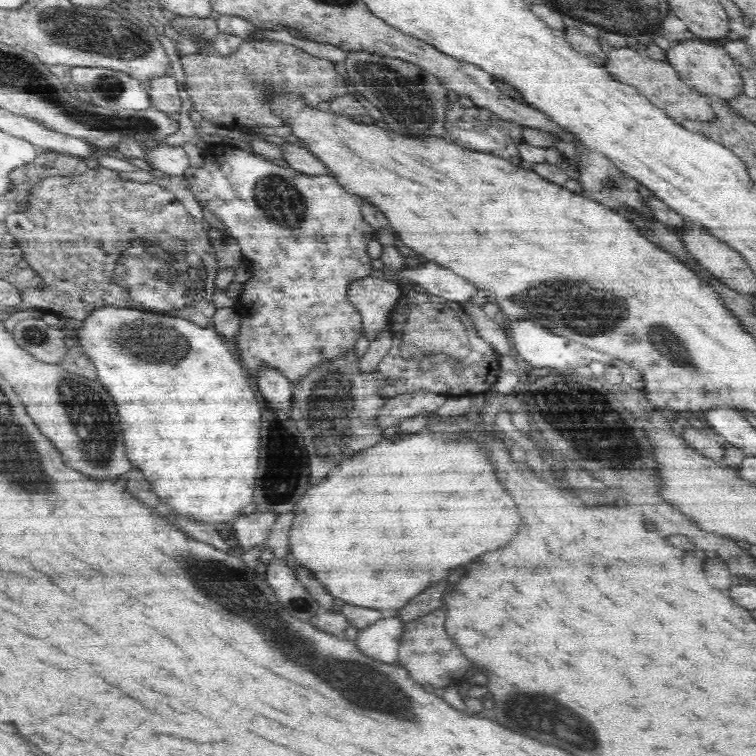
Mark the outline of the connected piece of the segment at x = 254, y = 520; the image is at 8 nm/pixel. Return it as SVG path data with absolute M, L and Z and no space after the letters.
M254 512L244 518L234 520L234 534L240 548L244 551L252 550L264 543L268 530L274 524L276 516L272 513Z

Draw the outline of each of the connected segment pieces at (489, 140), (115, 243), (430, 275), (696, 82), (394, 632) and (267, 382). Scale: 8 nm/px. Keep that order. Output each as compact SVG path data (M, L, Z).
M452 101L446 109L445 114L446 132L450 134L450 139L457 145L466 147L480 153L490 153L491 155L511 161L512 164L520 166L521 159L518 147L524 142L523 127L512 124L512 134L506 130L499 117L483 110L480 106L462 106L459 101Z
M99 165L99 167L93 169L88 168L82 174L51 176L37 184L31 198L31 205L26 212L6 217L6 226L9 227L9 231L17 238L25 254L25 264L30 269L34 269L47 283L46 288L43 289L25 289L20 291L19 307L21 309L40 309L53 312L61 316L64 320L69 318L80 320L80 318L86 318L85 313L90 309L92 304L96 304L96 302L108 302L109 304L161 310L174 316L188 318L192 322L196 322L198 325L204 327L212 323L212 315L216 309L214 304L216 290L214 279L217 276L218 270L215 266L214 252L212 251L210 241L207 240L208 229L188 213L184 205L176 199L175 195L157 183L122 180L120 178L120 171L110 170L110 168L103 167L103 165Z
M429 261L418 268L398 269L397 276L410 280L426 289L432 295L447 299L451 304L469 301L475 294L475 285L449 268Z
M680 40L667 51L667 61L680 75L680 78L700 94L711 99L729 101L744 95L744 81L738 63L719 44L708 44L700 40Z
M382 618L359 629L353 641L363 655L391 665L399 662L399 644L403 625L396 618Z
M268 369L262 371L256 381L260 386L259 390L262 392L267 408L290 416L295 392L286 377Z

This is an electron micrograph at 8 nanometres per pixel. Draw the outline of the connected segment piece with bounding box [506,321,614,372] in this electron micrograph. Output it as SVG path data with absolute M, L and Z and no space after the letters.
M516 321L506 324L509 340L514 344L514 348L518 351L519 356L527 362L530 372L542 372L542 368L578 368L579 366L587 366L591 361L600 361L609 365L613 365L613 356L602 354L598 350L590 350L582 344L574 344L571 340L558 337L547 332L540 326L530 321Z

